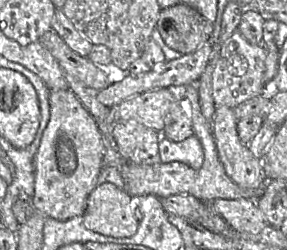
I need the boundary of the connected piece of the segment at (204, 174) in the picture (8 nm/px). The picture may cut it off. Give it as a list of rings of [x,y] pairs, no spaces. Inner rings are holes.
[[[196,84],[187,85],[180,90],[180,95],[189,102],[189,113],[192,120],[194,134],[199,138],[204,150],[204,162],[201,168],[193,169],[182,162],[158,163],[153,165],[137,164],[130,161],[122,163],[119,172],[124,181],[124,190],[132,197],[140,195],[155,195],[159,198],[174,194],[191,194],[201,201],[212,202],[216,199],[249,198],[257,200],[263,195],[264,187],[249,189],[239,187],[226,174],[221,163],[216,140],[212,131],[212,125],[202,113],[199,92]]]

